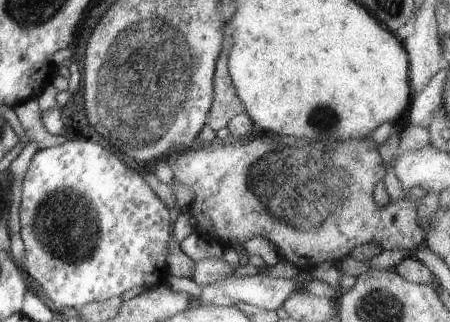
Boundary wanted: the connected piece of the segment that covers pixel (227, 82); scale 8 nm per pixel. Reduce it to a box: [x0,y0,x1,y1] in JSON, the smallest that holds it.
[205,50,245,132]

